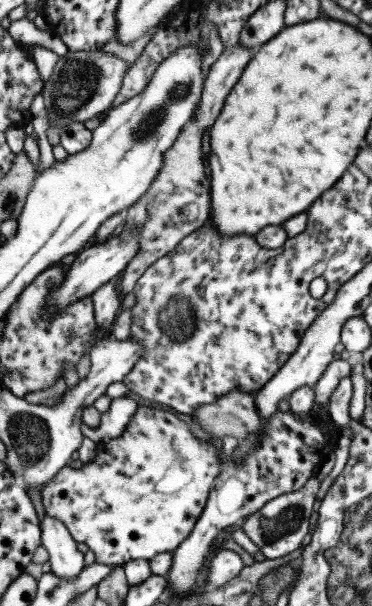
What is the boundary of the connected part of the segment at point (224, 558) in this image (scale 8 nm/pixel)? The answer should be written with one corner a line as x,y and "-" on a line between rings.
220,550
209,561
206,587
209,589
222,587
230,579
237,577
245,566
239,553
231,550

